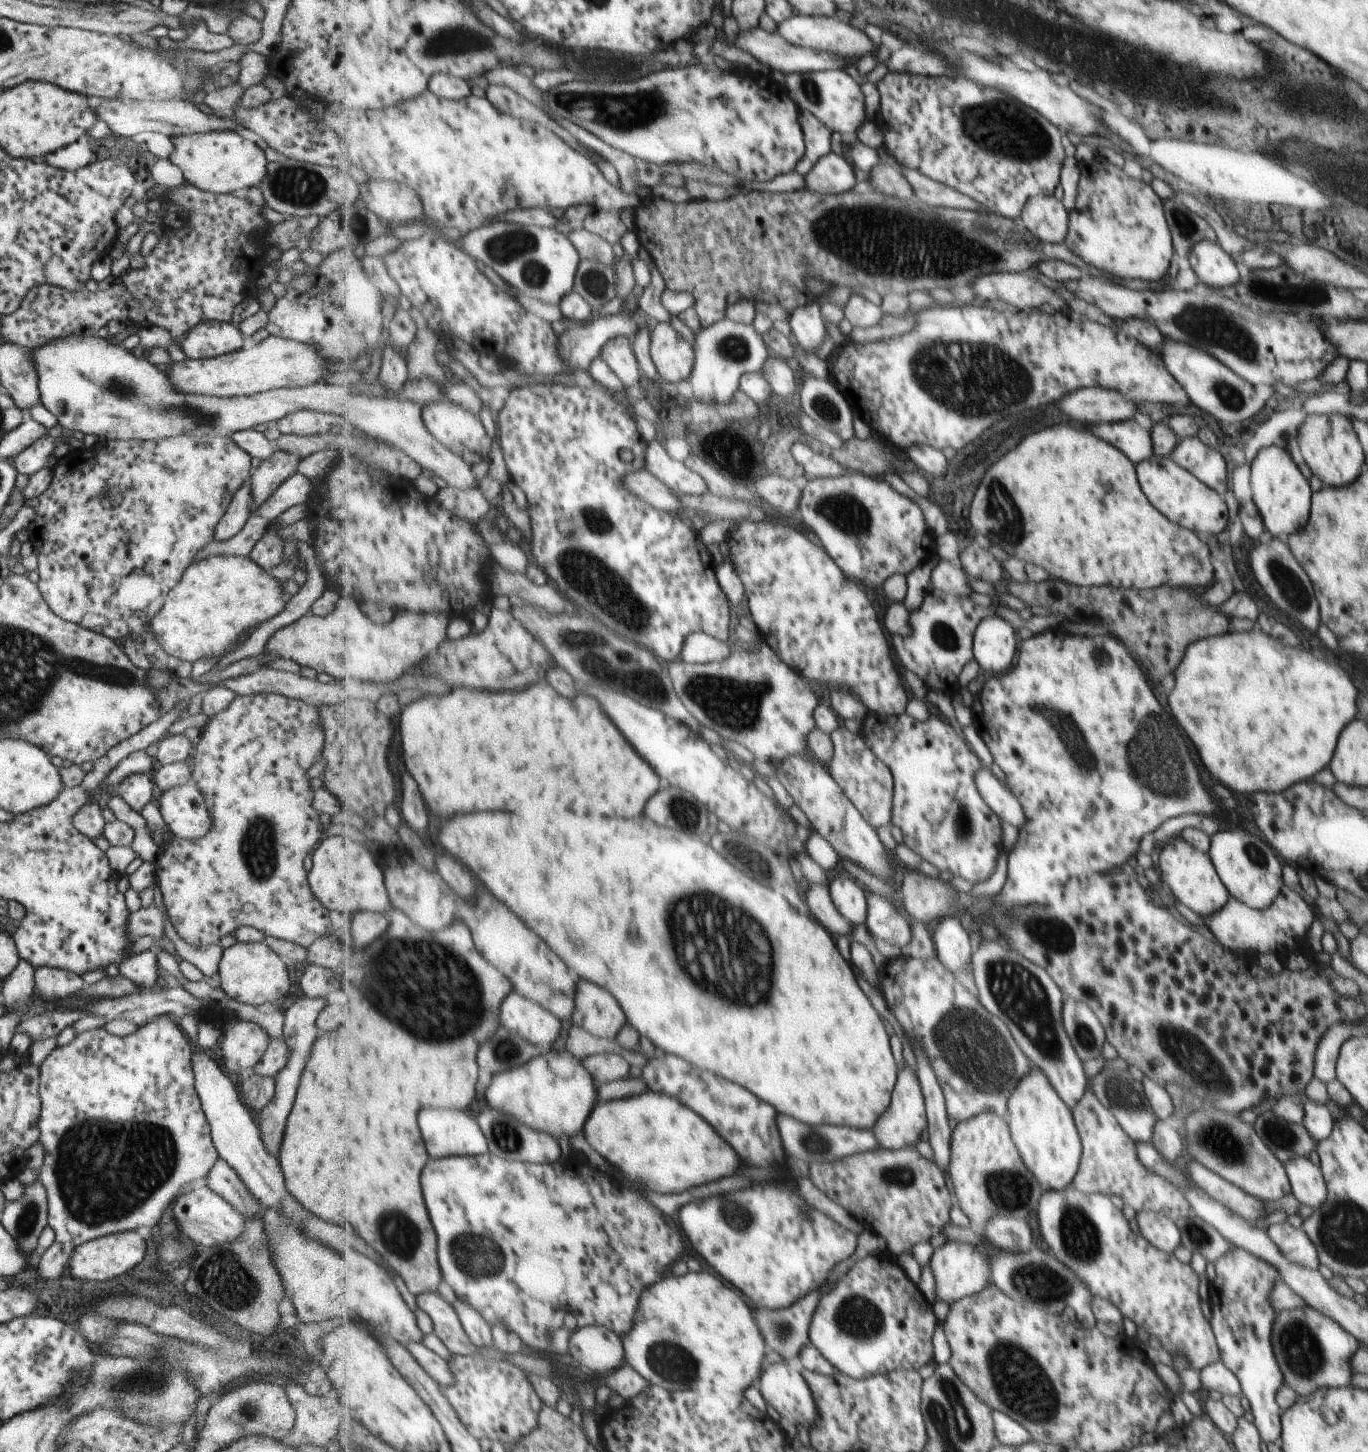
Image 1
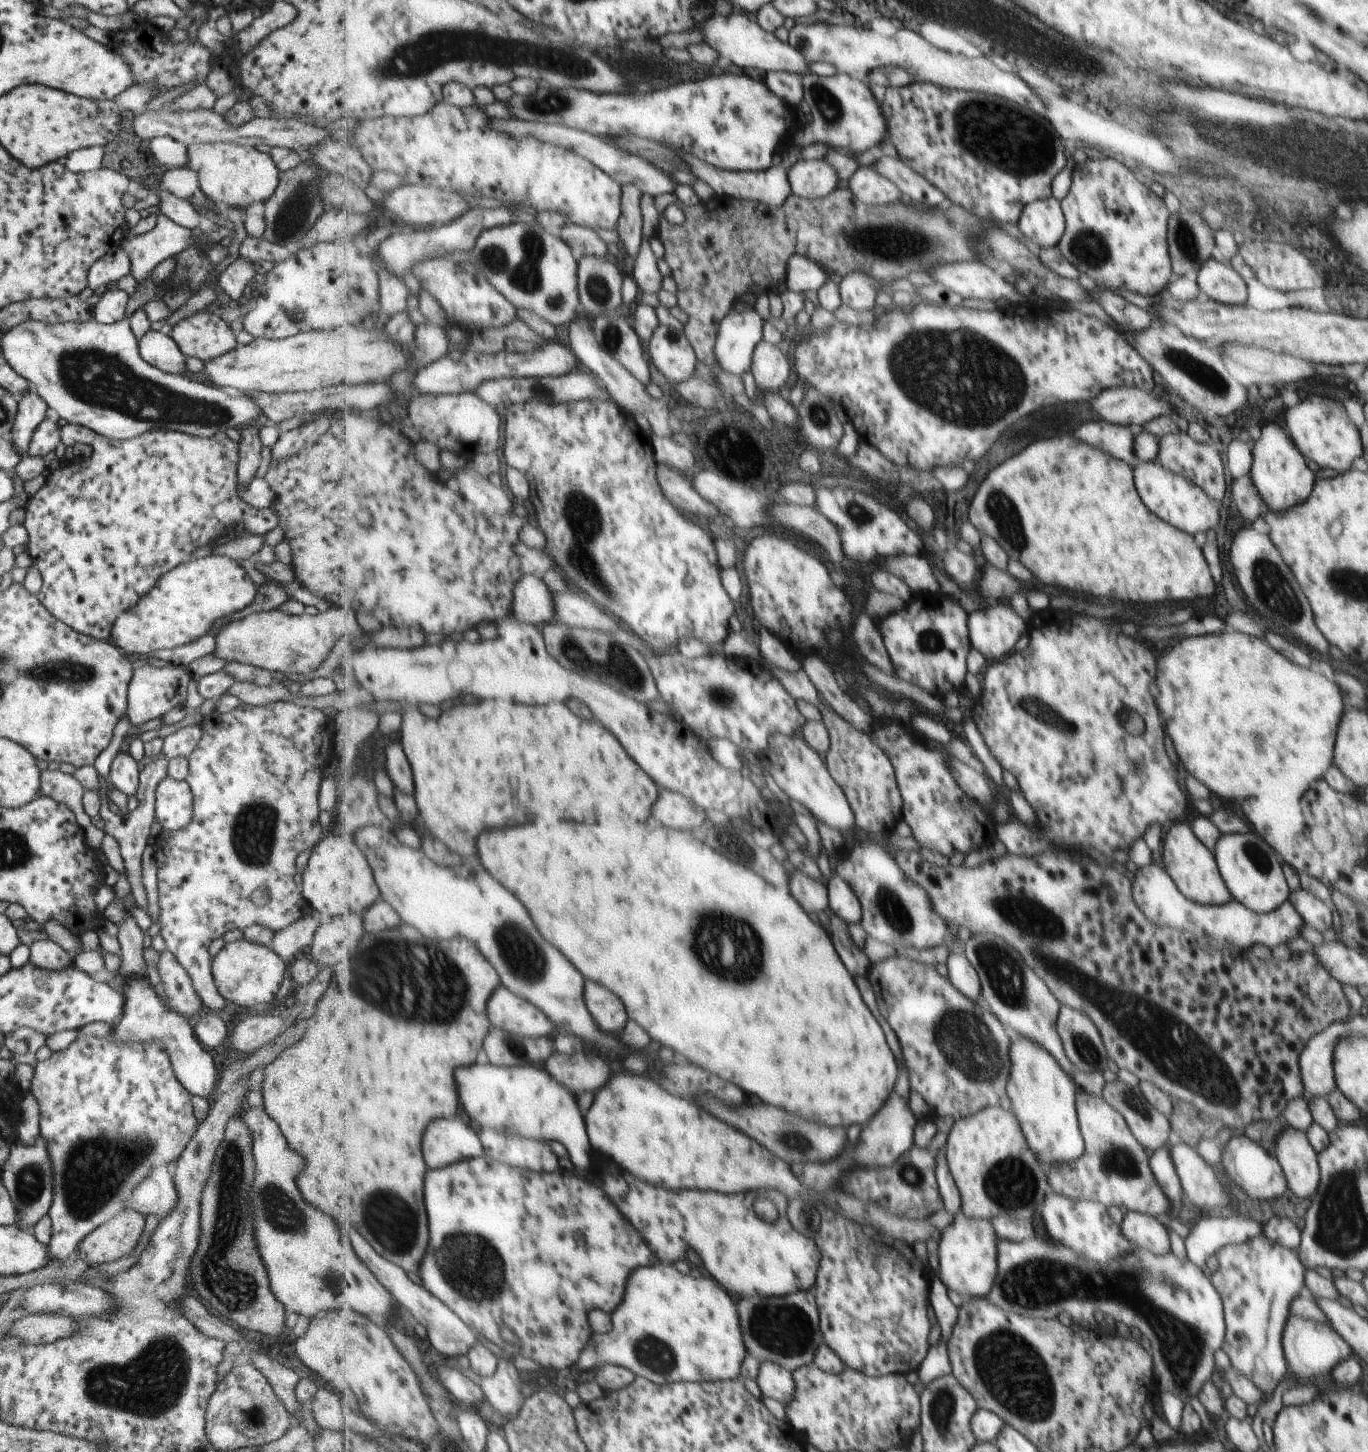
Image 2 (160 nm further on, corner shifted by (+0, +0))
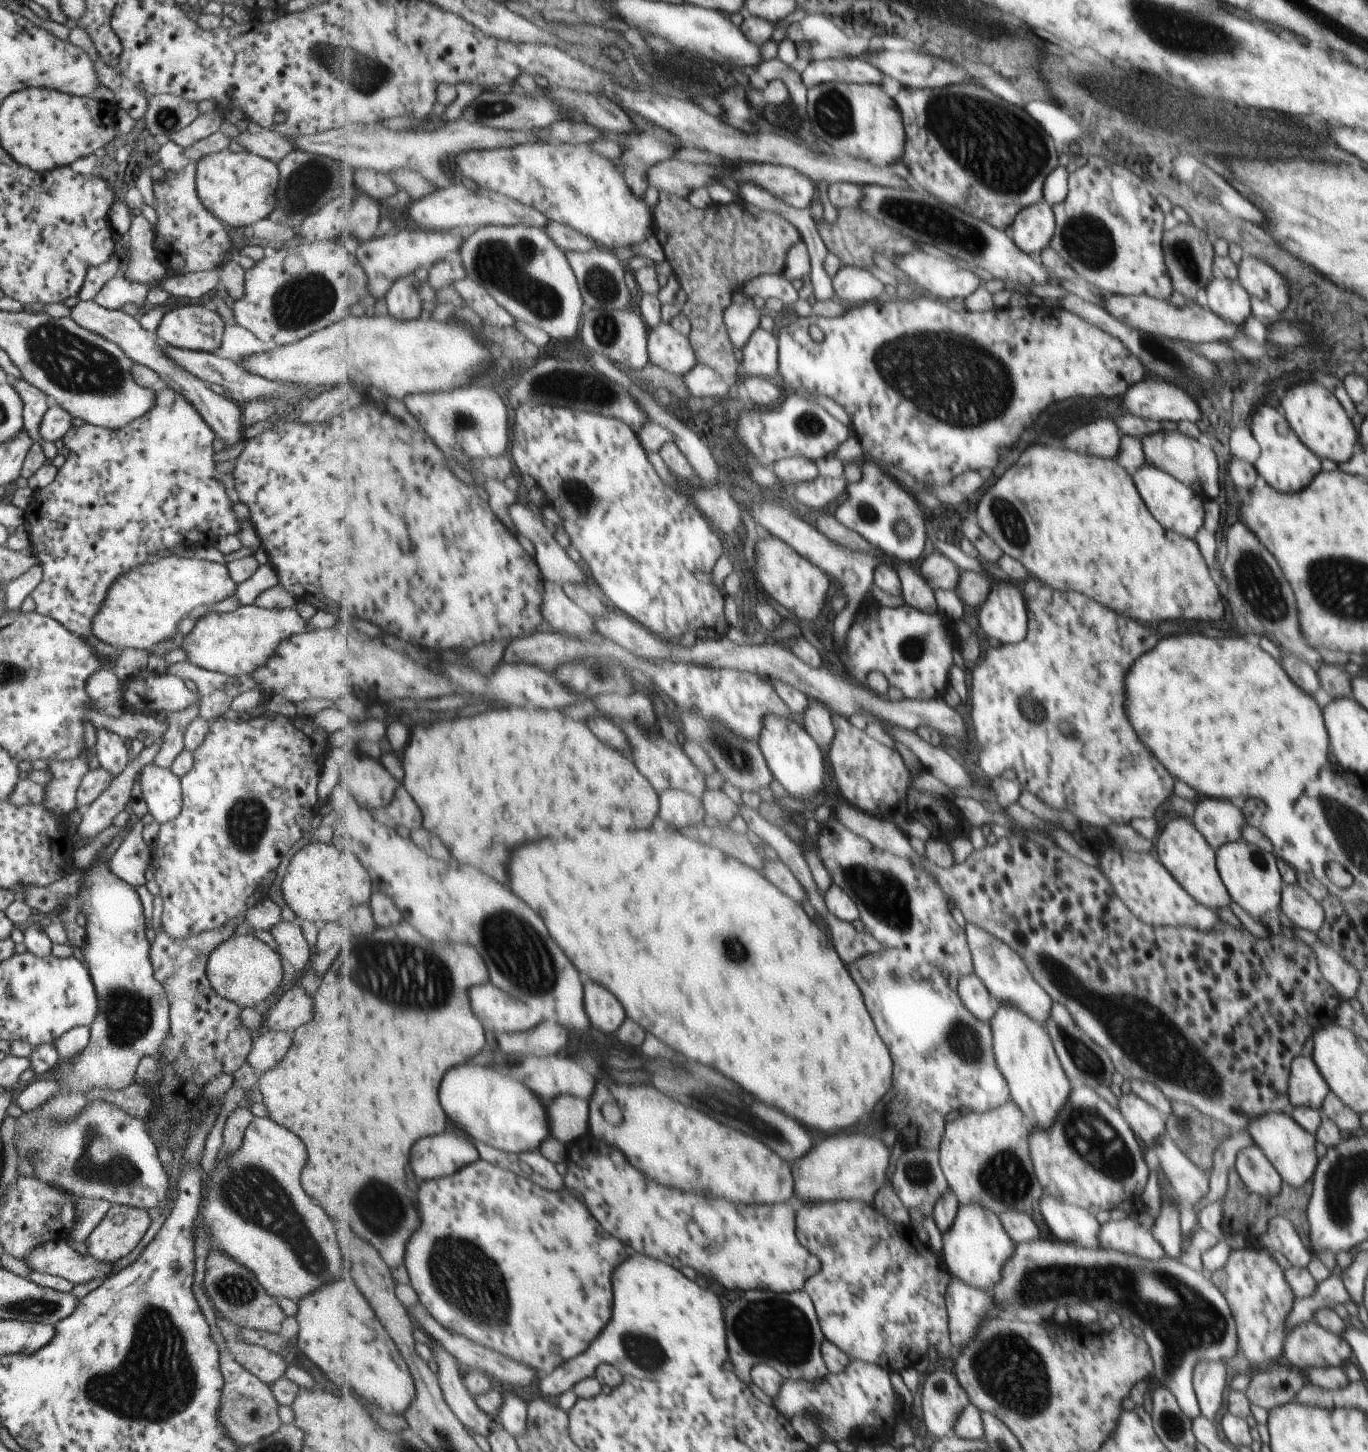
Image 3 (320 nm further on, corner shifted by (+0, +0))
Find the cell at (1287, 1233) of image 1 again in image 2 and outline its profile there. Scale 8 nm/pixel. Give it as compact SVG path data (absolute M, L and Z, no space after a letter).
M1261 1234L1241 1244L1222 1246L1215 1254L1218 1265L1211 1273L1210 1280L1223 1301L1226 1326L1223 1347L1220 1349L1228 1353L1231 1366L1239 1374L1252 1380L1266 1394L1267 1399L1275 1386L1288 1374L1289 1368L1284 1359L1281 1337L1283 1327L1290 1315L1291 1301L1304 1292L1303 1275L1307 1269L1297 1258L1296 1250L1292 1251L1270 1243Z

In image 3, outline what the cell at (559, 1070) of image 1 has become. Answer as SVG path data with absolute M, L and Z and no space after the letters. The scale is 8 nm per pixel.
M473 1064L455 1067L445 1076L445 1082L441 1084L441 1104L447 1118L457 1128L462 1128L463 1132L470 1136L471 1140L485 1142L485 1144L496 1149L499 1148L499 1150L505 1150L508 1153L537 1151L545 1138L549 1136L546 1115L548 1103L542 1103L532 1089L527 1088L526 1084L507 1077L506 1074L493 1070L491 1067L473 1066Z

